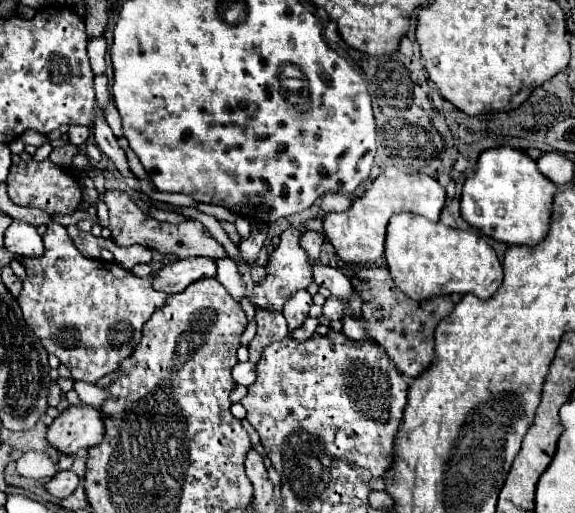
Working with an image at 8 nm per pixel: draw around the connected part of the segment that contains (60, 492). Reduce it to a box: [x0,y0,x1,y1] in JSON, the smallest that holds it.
[47,471,79,497]

